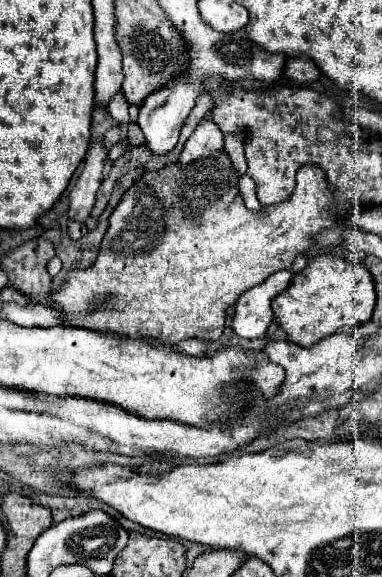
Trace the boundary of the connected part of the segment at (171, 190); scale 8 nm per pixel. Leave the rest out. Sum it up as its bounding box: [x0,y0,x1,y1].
[52,154,340,346]

